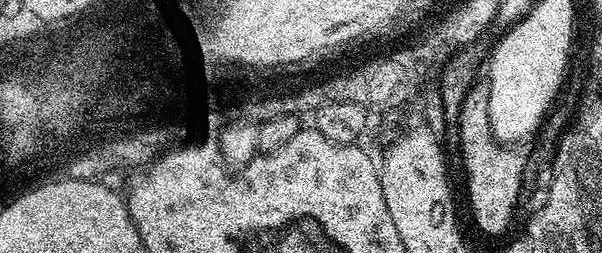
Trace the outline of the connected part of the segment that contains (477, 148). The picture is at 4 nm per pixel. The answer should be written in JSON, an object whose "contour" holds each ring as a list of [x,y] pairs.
{"contour":[[[477,80],[465,94],[460,106],[460,151],[464,154],[464,168],[468,173],[466,192],[468,202],[472,205],[472,218],[476,226],[484,234],[500,234],[512,222],[512,214],[517,213],[516,201],[518,200],[520,188],[520,174],[522,158],[515,154],[515,149],[496,141],[492,125],[490,124],[490,96],[488,95],[487,81]]]}

